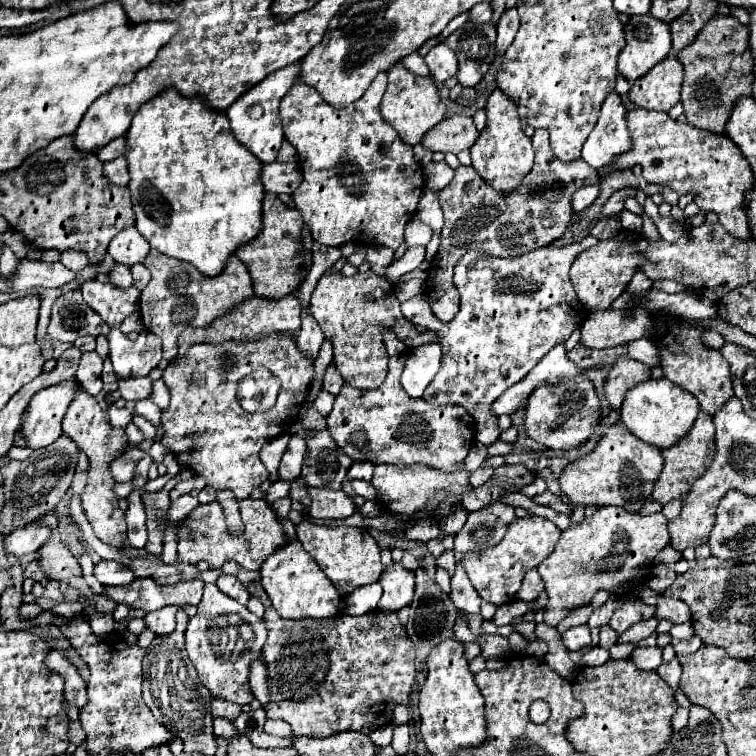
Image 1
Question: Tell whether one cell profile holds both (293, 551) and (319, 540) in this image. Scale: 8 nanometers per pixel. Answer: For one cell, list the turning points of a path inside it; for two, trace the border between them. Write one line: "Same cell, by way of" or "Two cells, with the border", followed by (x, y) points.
Two cells, with the border (298, 541), (301, 542), (303, 548), (321, 567), (321, 570), (327, 575), (327, 578), (333, 583), (333, 586), (335, 586), (337, 592), (342, 597)

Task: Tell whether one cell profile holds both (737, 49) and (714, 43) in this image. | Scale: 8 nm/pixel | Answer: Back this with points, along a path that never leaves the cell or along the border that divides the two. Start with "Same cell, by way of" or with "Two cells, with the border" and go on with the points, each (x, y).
Same cell, by way of (727, 49)

